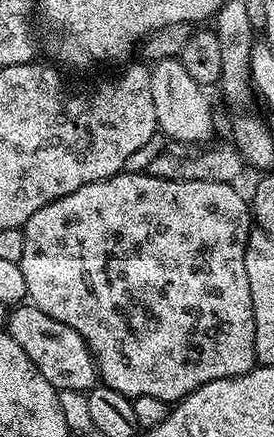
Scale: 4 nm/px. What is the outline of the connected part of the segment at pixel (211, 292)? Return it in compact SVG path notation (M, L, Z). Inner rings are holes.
M123 170L109 179L82 185L82 189L74 189L74 193L50 201L50 205L42 205L42 209L38 209L38 213L24 223L22 230L26 245L22 249L19 265L22 277L26 277L31 306L42 309L42 313L54 317L54 321L62 321L62 325L70 325L70 329L77 331L88 342L96 359L99 382L103 386L122 393L130 400L158 397L158 401L175 405L194 393L194 389L210 381L239 377L257 366L254 353L254 305L250 301L250 280L246 277L246 241L254 230L254 220L249 200L245 196L243 199L236 189L231 183L185 179L166 181L147 173Z

